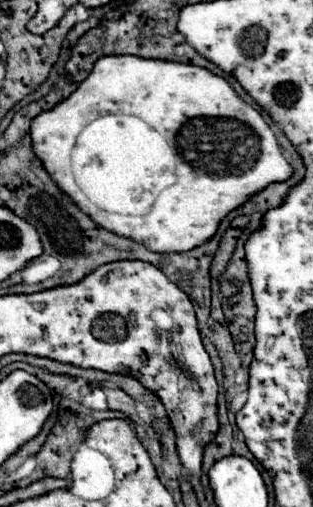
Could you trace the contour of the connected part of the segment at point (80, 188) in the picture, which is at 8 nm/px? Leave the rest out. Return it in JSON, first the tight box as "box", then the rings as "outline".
{"box":[31,55,293,253],"outline":[[[133,55],[101,57],[89,77],[65,101],[31,121],[31,139],[35,155],[43,161],[53,181],[83,213],[93,217],[93,221],[107,231],[129,237],[157,253],[185,253],[207,243],[215,237],[221,221],[233,209],[255,193],[267,189],[271,183],[283,183],[293,175],[291,163],[283,157],[283,149],[261,113],[247,105],[223,77],[191,63],[143,59]]]}

